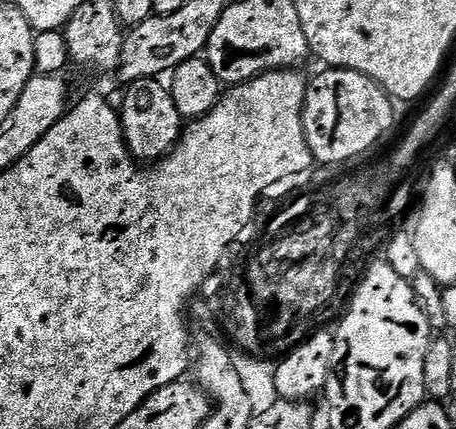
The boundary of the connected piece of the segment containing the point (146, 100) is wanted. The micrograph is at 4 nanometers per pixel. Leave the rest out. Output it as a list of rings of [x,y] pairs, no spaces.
[[[149,77],[125,86],[124,107],[120,112],[122,134],[131,157],[139,163],[157,163],[174,150],[184,132],[184,118],[176,111],[169,88],[161,80]]]

